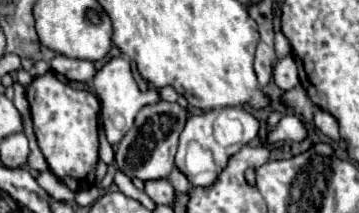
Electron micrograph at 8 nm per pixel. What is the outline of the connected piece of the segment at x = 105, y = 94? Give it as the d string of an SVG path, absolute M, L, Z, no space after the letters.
M115 56L111 58L101 70L95 72L93 80L91 80L93 92L97 94L99 102L101 102L101 122L107 134L107 140L115 146L119 142L119 138L123 138L123 134L127 134L127 130L131 128L131 122L135 120L135 114L145 106L145 104L153 104L159 100L159 94L155 90L147 90L141 92L133 80L131 68L129 68L129 60L125 60L123 56Z

